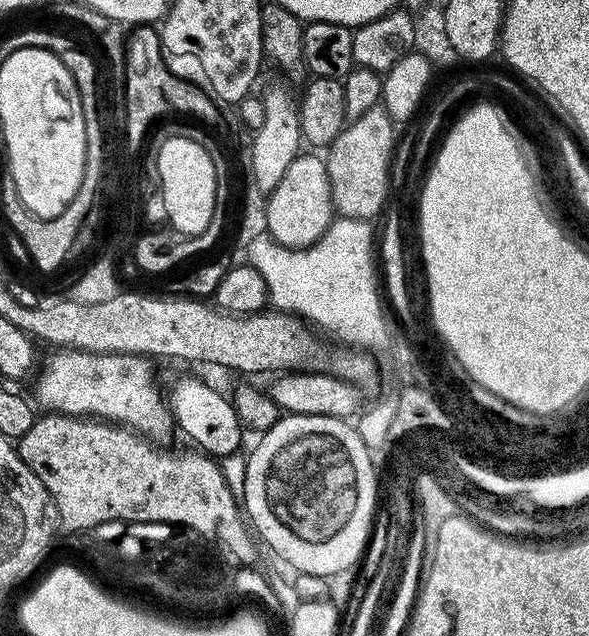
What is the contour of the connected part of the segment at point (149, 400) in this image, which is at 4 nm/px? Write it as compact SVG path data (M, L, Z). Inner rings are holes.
M56 349L39 368L36 399L43 410L62 415L95 417L130 427L152 441L164 441L174 432L169 404L160 396L152 376L151 358L143 355L94 355L90 351Z

